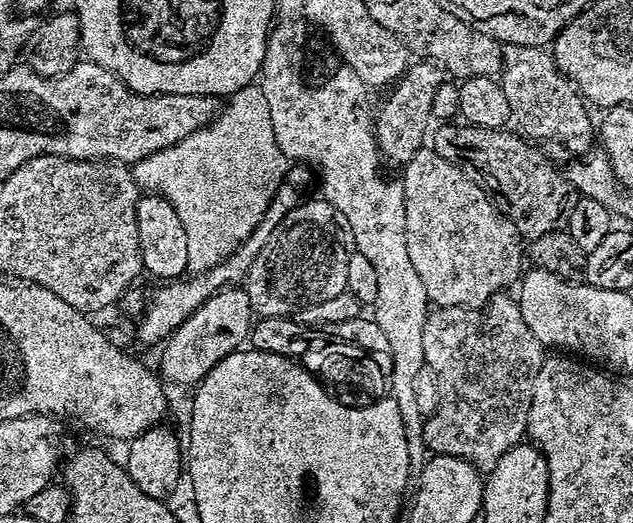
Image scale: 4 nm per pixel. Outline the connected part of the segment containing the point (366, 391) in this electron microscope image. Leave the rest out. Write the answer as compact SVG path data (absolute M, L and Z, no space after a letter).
M307 324L305 352L295 360L303 369L317 374L317 379L336 400L351 406L356 402L382 400L390 393L393 354L371 350L355 340L347 340L329 332L329 324Z

